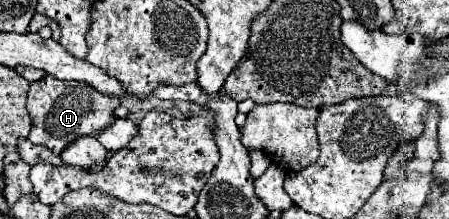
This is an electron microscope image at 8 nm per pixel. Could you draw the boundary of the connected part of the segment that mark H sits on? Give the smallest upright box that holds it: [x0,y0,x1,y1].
[26,77,120,155]

